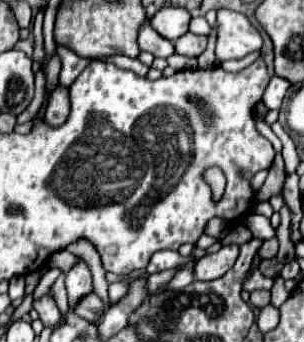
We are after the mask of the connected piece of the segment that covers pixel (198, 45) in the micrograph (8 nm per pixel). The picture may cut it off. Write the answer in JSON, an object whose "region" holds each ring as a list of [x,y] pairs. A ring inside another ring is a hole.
{"region":[[[186,32],[182,38],[174,42],[176,52],[184,56],[200,56],[206,48],[206,36],[196,36],[192,32]]]}

